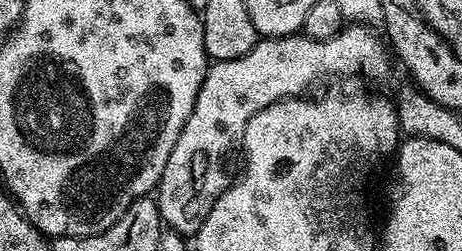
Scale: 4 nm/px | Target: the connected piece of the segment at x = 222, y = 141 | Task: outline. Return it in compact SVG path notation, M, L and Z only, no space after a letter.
M349 23L326 41L316 41L304 35L292 37L267 37L258 40L247 55L230 61L219 61L210 64L203 87L195 99L193 114L187 119L179 139L175 143L175 151L171 151L171 159L167 159L167 167L163 167L161 182L155 190L155 200L161 220L172 232L182 235L195 235L201 230L201 224L215 207L215 203L225 193L225 160L233 149L233 144L240 142L245 136L247 123L259 111L271 107L284 97L299 97L308 94L315 81L324 77L333 77L336 73L385 73L389 69L390 50L380 36L376 37L368 24Z

